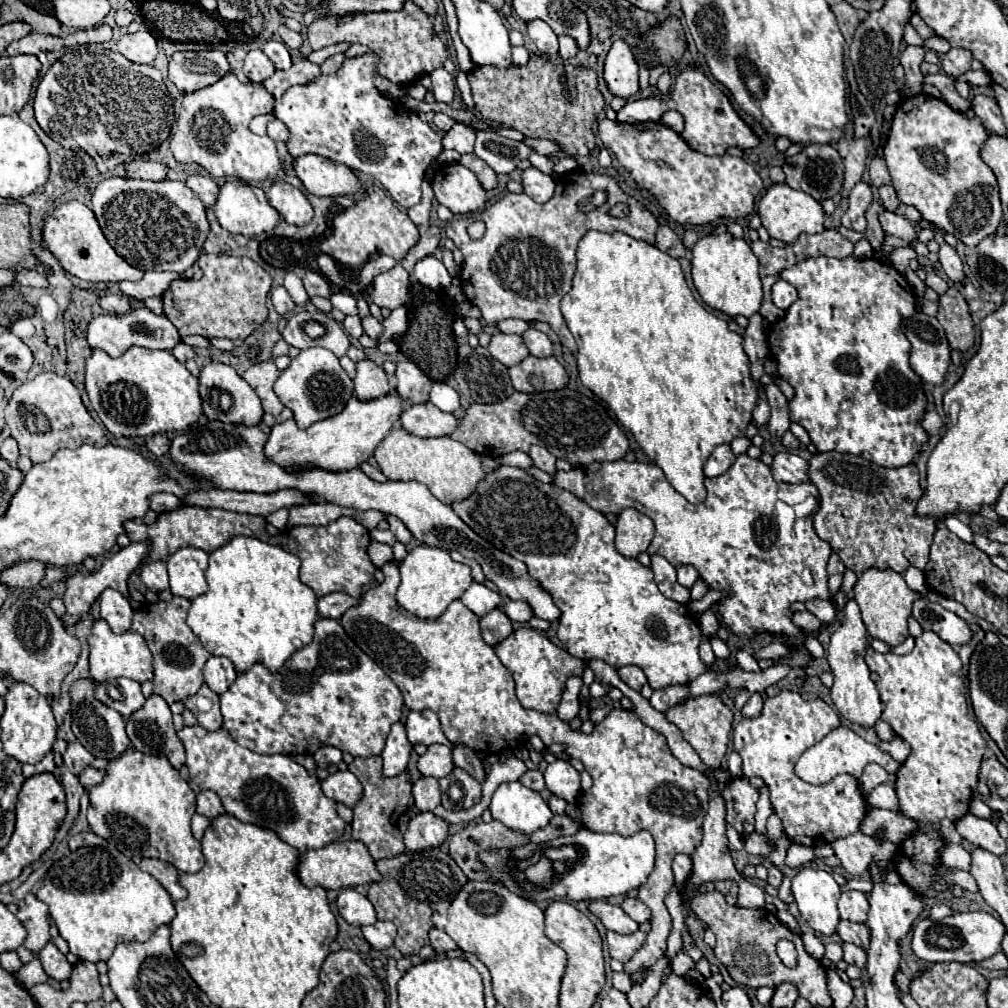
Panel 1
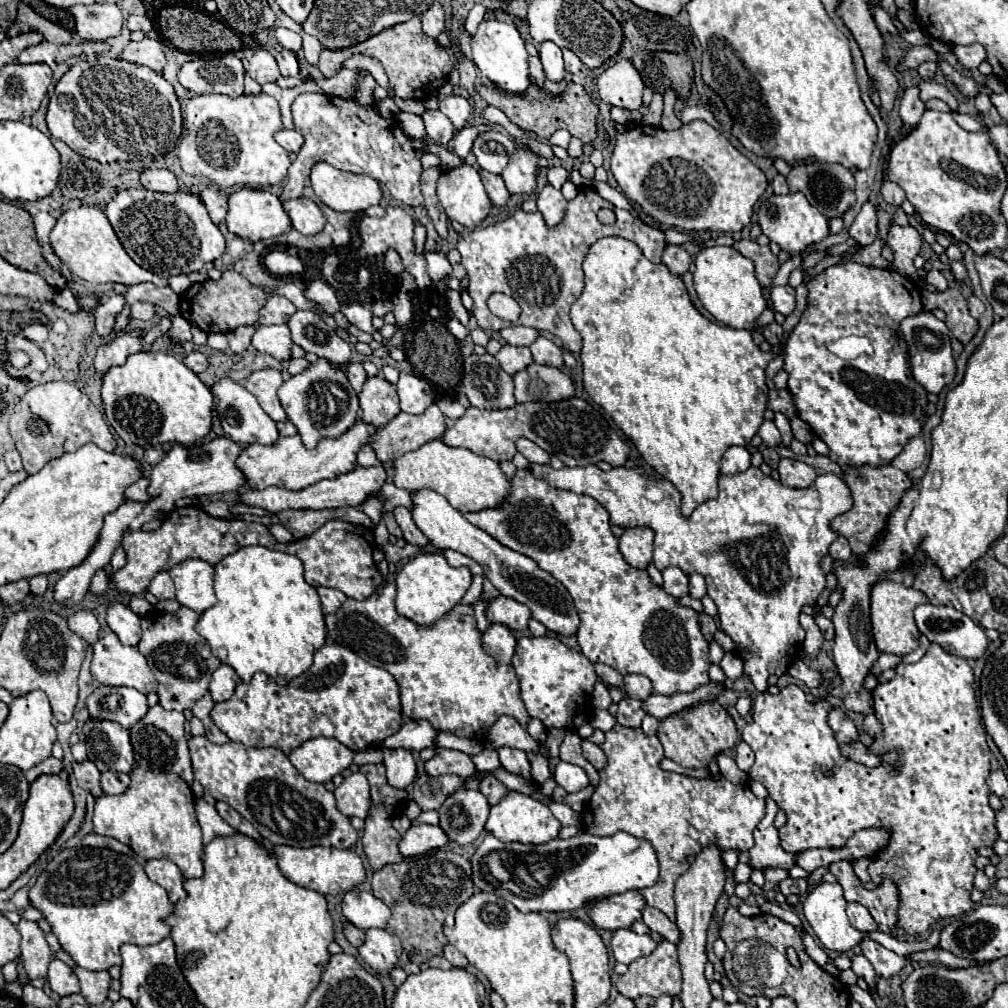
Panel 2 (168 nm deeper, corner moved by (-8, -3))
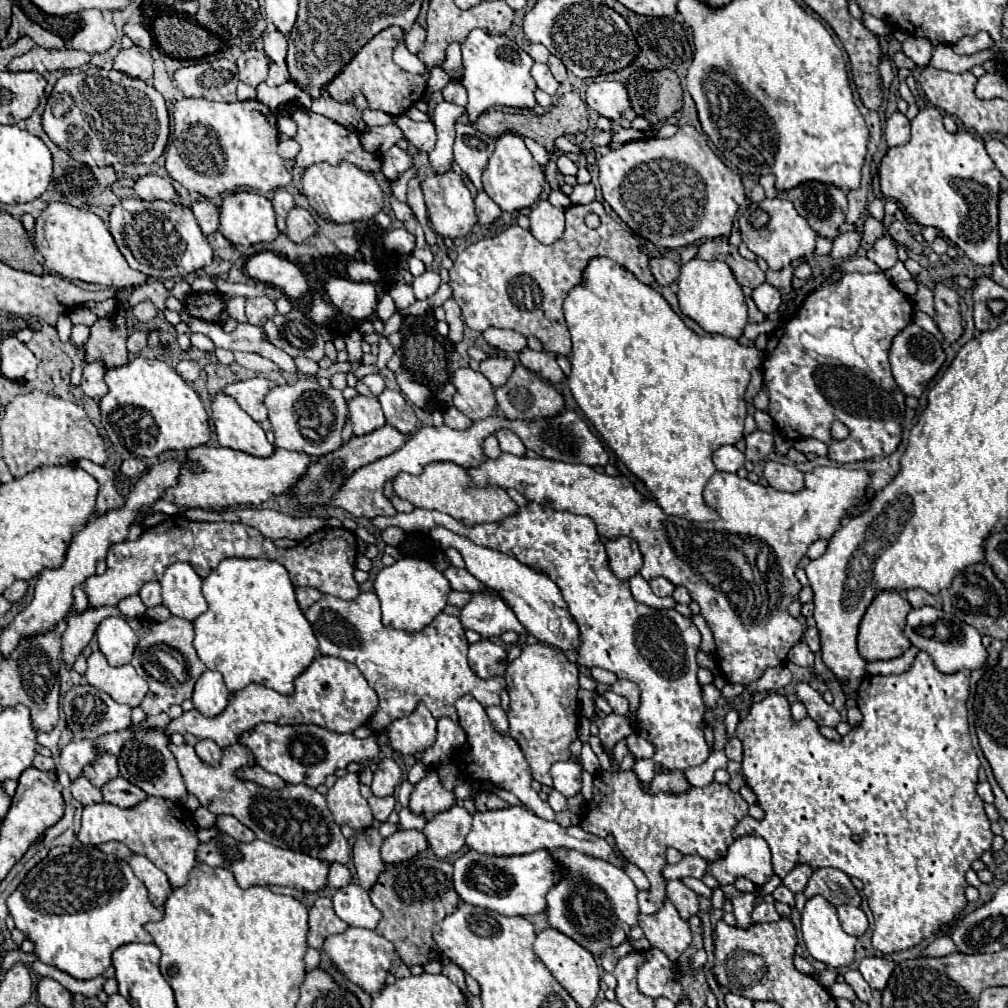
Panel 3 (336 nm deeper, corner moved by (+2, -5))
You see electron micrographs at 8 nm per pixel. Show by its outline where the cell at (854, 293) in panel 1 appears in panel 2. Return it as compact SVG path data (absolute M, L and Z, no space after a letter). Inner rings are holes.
M843 263L843 265L833 265L829 269L825 269L823 273L819 273L815 279L809 281L809 297L807 297L807 309L803 311L801 315L801 321L795 325L795 329L791 331L789 339L787 339L787 345L785 345L785 371L789 375L789 381L787 381L787 389L789 393L793 395L793 401L795 401L795 407L797 407L797 413L799 417L813 429L813 433L817 437L821 437L831 453L831 461L839 463L839 465L871 465L871 467L877 467L877 465L887 465L891 463L891 459L895 459L903 447L909 443L909 439L913 439L915 435L921 433L921 419L923 419L923 411L927 407L927 391L913 381L911 377L911 371L909 371L909 357L907 357L907 345L903 345L903 339L899 339L895 335L897 331L897 325L909 317L909 315L917 315L923 311L923 305L921 305L921 291L919 287L899 275L897 271L889 271L889 269L877 269L877 267L869 267L869 265L859 265L859 263Z

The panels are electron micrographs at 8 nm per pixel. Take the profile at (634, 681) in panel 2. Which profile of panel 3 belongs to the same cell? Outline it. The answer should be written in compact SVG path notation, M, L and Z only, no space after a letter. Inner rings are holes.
M617 679L613 685L611 685L611 691L615 691L617 695L623 695L631 701L631 711L635 711L639 707L639 687L633 683L633 681L627 681L627 679Z

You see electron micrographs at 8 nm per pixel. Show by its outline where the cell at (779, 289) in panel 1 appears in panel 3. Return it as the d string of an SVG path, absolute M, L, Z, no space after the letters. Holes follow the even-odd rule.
M763 283L763 285L759 285L759 287L753 289L753 301L755 301L757 309L763 315L775 313L781 307L781 303L783 303L779 289L775 289L775 287L767 285L767 283Z

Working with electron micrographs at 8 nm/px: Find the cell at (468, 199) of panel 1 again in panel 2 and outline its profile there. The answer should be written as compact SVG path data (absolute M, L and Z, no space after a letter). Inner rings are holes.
M471 165L443 171L437 179L437 195L449 221L457 221L467 229L479 225L491 209L481 177Z

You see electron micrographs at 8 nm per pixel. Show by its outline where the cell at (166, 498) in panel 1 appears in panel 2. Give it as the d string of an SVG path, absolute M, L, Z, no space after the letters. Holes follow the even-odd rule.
M143 475L139 477L135 483L131 483L127 489L125 489L125 499L133 499L133 501L143 501L147 499L147 493L145 493L145 487L149 485L149 477Z

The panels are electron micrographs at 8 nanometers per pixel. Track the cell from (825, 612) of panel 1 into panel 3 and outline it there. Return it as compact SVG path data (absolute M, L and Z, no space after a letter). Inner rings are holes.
M809 627L807 631L805 631L805 643L809 645L809 649L811 651L819 651L819 647L821 647L821 641L819 641L819 631L817 631L817 627Z

